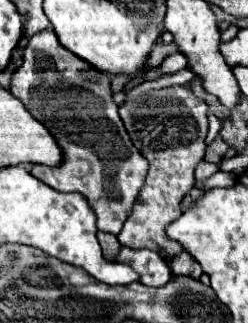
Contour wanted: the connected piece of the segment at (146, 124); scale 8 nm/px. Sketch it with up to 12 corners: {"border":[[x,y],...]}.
{"border":[[186,86],[126,100],[120,118],[148,160],[122,246],[184,248],[166,226],[204,160],[208,104]]}

